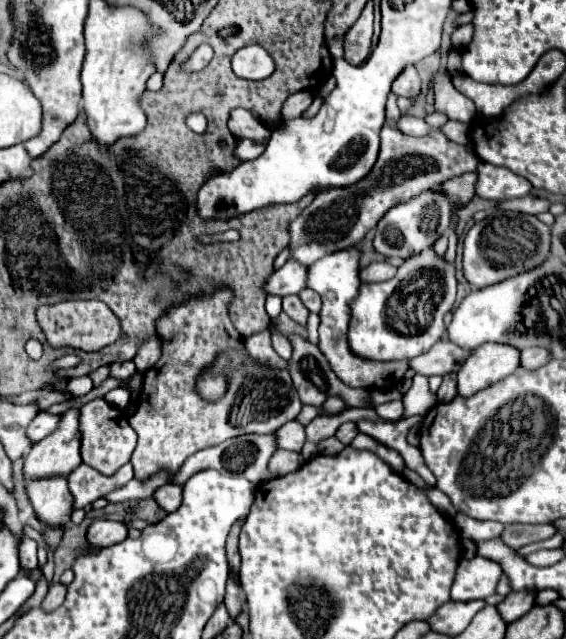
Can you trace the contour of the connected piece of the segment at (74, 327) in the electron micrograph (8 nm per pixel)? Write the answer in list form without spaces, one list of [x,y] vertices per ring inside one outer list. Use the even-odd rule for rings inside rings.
[[[59,302],[53,306],[37,308],[39,328],[45,332],[47,342],[53,348],[79,348],[83,352],[99,352],[101,348],[113,344],[121,336],[117,316],[103,302]]]

